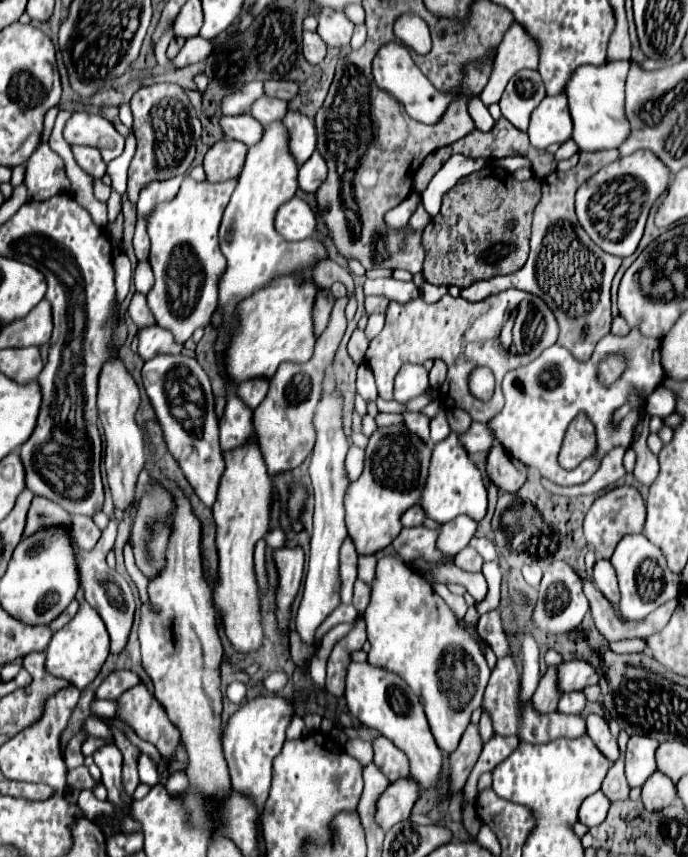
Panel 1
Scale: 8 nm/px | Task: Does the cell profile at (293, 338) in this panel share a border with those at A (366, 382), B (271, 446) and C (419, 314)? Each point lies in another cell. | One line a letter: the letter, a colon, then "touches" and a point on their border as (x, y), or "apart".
A: apart
B: touches (295, 361)
C: apart

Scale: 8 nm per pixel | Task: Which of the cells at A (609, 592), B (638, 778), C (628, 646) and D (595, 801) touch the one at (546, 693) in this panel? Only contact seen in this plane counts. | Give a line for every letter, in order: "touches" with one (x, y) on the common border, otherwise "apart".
A: apart
B: apart
C: apart
D: apart

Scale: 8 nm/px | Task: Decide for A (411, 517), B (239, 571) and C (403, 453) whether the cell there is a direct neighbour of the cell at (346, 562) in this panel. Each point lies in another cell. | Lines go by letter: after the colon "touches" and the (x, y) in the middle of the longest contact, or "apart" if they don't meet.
A: apart
B: apart
C: touches (353, 544)

